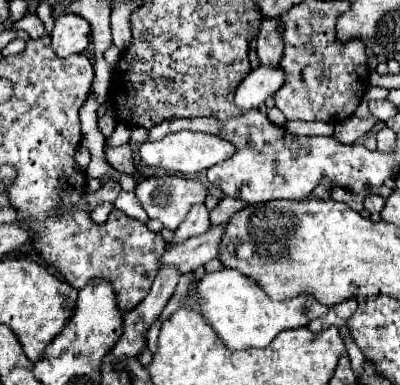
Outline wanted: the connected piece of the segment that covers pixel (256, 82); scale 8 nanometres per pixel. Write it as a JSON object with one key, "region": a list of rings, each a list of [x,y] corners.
{"region":[[[256,67],[240,83],[236,91],[236,105],[246,113],[258,109],[270,95],[274,95],[284,83],[282,67]]]}

